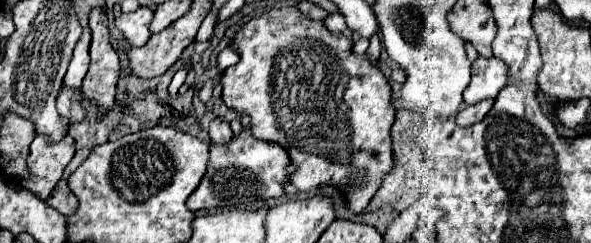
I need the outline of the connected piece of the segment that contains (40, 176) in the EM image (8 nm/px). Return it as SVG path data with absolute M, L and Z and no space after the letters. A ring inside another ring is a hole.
M37 136L31 144L31 154L27 158L27 166L33 176L23 182L23 186L41 200L45 200L55 188L57 180L63 174L63 168L69 164L73 154L75 140L71 136L65 136L59 142L51 142L51 138L47 136Z

